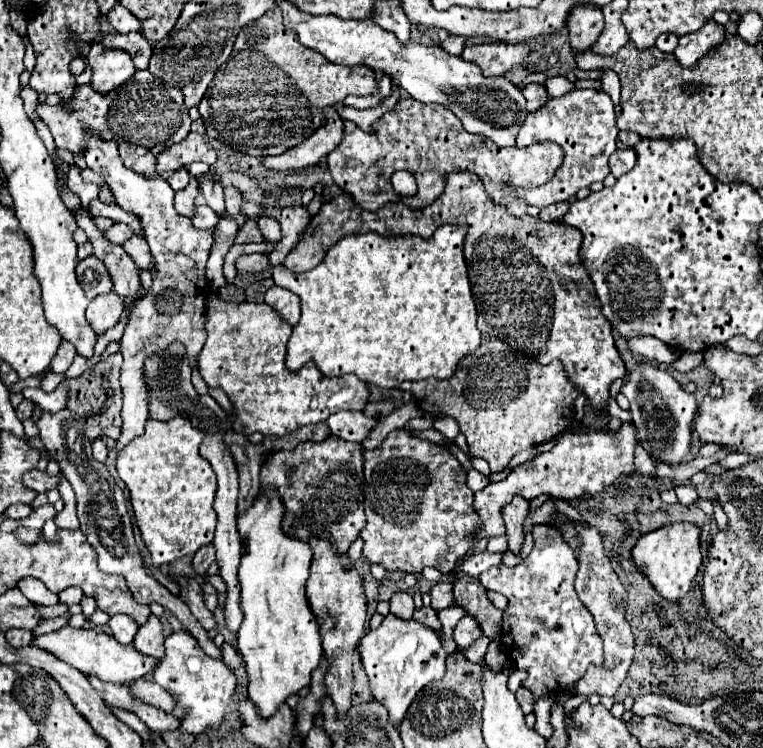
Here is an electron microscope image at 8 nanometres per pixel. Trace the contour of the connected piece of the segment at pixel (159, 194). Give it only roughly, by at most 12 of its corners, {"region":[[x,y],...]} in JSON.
{"region":[[86,132],[84,158],[138,214],[156,260],[120,340],[120,452],[150,418],[144,362],[172,342],[196,366],[212,230],[164,178]]}

